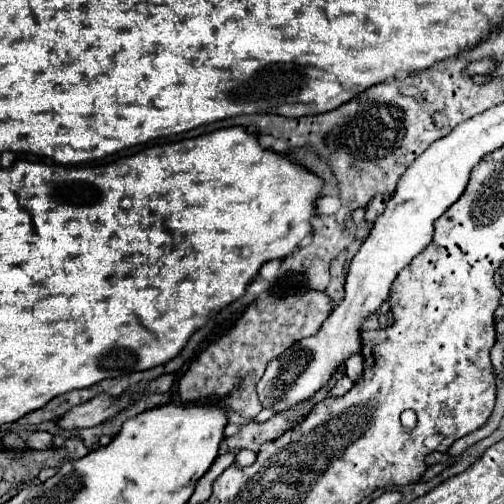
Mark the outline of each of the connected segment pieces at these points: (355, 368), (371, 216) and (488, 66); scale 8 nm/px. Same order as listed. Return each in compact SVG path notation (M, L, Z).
M352 355L350 359L346 359L346 375L352 379L352 381L358 381L362 377L362 371L364 371L364 359L362 355Z
M374 199L372 203L368 203L368 205L366 205L366 221L368 221L368 223L374 223L376 217L382 215L384 207L386 207L386 203L380 203L380 201L376 201L376 199Z
M480 59L480 61L474 61L466 67L466 75L484 75L484 73L490 73L496 69L496 61L494 59Z

